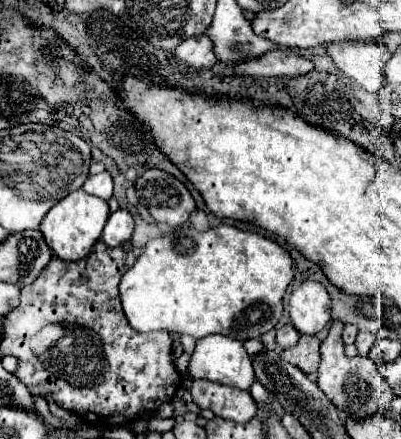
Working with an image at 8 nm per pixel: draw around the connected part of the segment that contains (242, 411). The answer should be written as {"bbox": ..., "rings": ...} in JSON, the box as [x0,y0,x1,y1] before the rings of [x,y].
{"bbox":[189,381,257,423],"rings":[[[193,381],[189,389],[193,401],[201,409],[211,409],[217,417],[229,419],[233,423],[247,423],[257,415],[257,403],[249,391],[239,391],[221,383],[211,381]]]}

